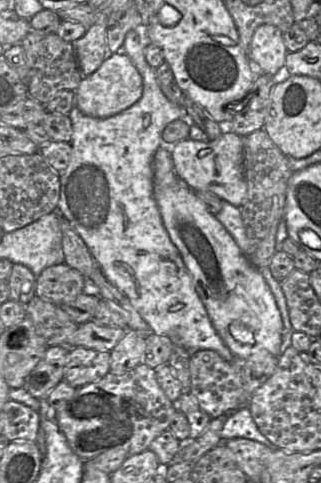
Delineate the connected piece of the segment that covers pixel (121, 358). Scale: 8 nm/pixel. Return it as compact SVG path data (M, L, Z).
M126 327L125 335L110 352L110 371L122 375L145 363L146 337L133 329Z

